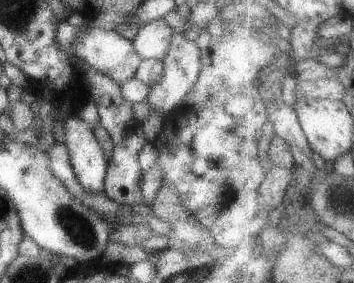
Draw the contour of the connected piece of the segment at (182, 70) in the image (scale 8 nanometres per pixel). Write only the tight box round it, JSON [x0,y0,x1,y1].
[147,32,200,116]

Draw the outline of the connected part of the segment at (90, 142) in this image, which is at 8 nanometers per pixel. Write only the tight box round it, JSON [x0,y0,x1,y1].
[63,114,109,193]

